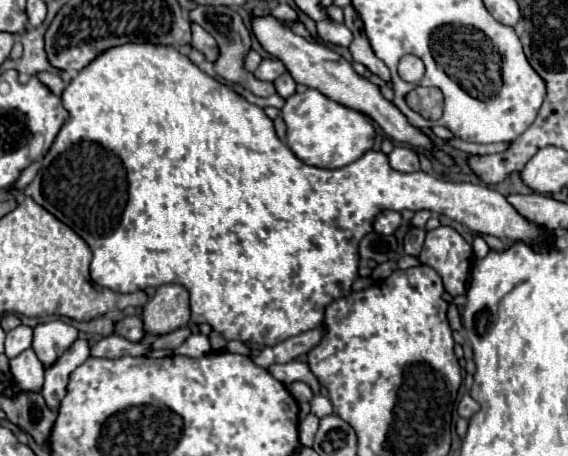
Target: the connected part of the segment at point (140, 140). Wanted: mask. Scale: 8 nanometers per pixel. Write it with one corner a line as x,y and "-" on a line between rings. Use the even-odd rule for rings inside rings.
121,44
101,52
95,60
91,60
63,90
61,94
63,108
69,112
67,122
61,126
55,142
41,162
41,170
35,180
25,188
25,194
31,196
39,206
49,210
69,228
73,228
91,248
93,260
90,263
90,277
95,284
105,286
115,292
135,292
145,290
149,286
157,288
163,284
181,284
191,294
191,322
195,324
211,324
213,330
225,336
225,340
241,340
259,346
275,346
291,336
313,330
321,326
325,306
337,298
351,294
351,284
357,278
357,242
373,230
375,214
383,210
431,210
435,214
445,214
473,232
491,234
497,238
505,238
511,242
523,242
531,246
535,252
551,250
551,232
545,226
537,226
521,216
505,196
487,186
471,184
471,182
443,182
425,172
397,172
389,166
389,158
383,152
369,150
353,164
347,164
337,170
309,166
299,160
287,144
283,144
273,128
273,122
267,118
263,108
249,104
241,94
237,94
231,86
219,82
217,78
203,72
195,66
187,56
183,56
175,46
157,46
157,44

